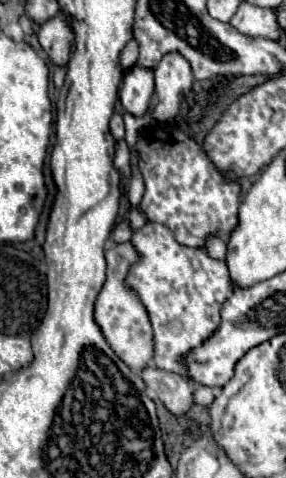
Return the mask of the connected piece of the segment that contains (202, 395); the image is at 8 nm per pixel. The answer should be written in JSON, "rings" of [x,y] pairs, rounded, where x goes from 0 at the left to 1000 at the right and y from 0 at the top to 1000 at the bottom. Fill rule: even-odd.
{"rings":[[[682,808],[675,816],[675,833],[689,845],[717,845],[731,849],[745,841],[745,820],[724,812],[724,808]]]}

